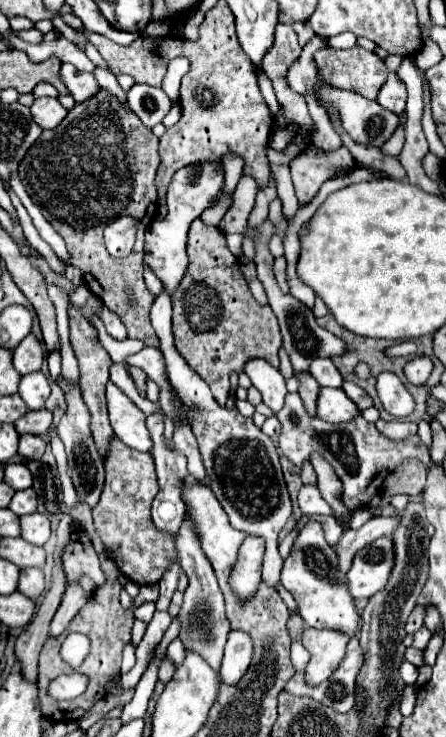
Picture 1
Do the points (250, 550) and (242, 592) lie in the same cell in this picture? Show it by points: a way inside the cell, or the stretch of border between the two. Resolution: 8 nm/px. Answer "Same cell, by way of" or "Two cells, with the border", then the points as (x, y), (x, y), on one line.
Same cell, by way of (247, 571)

